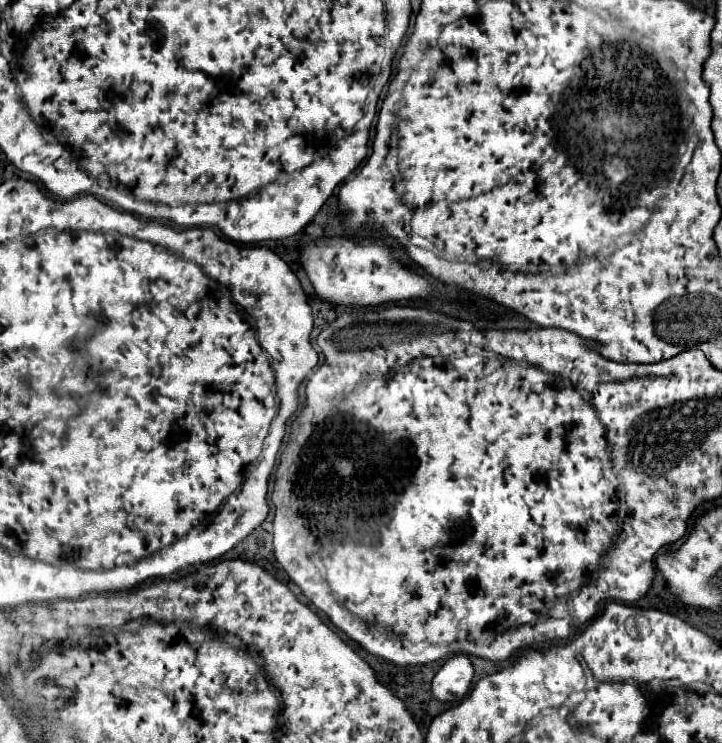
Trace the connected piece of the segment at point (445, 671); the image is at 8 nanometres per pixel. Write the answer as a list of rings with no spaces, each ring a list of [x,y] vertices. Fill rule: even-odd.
[[[455,654],[435,674],[431,692],[441,702],[457,702],[467,694],[471,678],[473,678],[473,664],[469,656]]]

